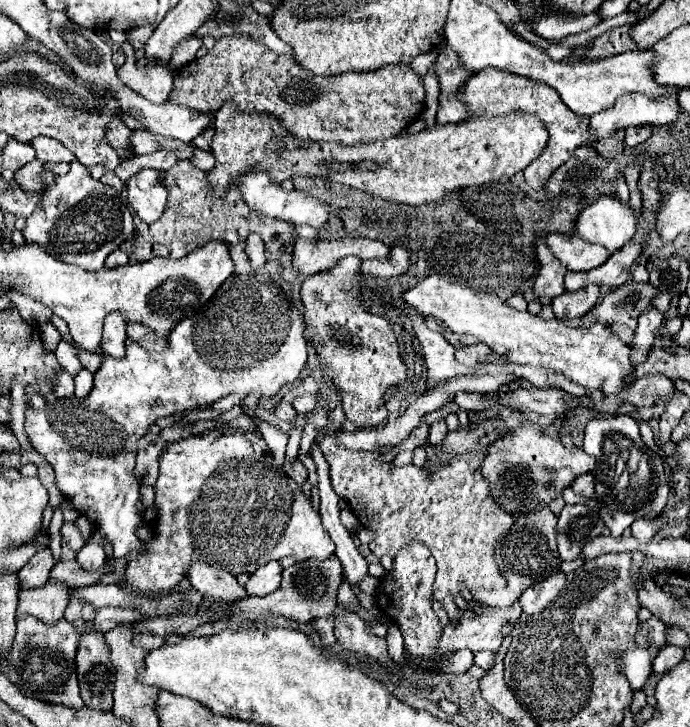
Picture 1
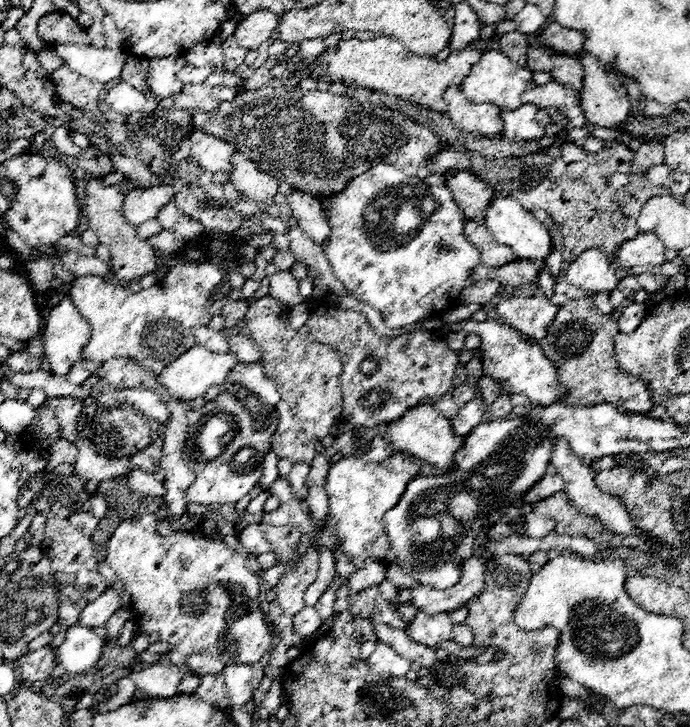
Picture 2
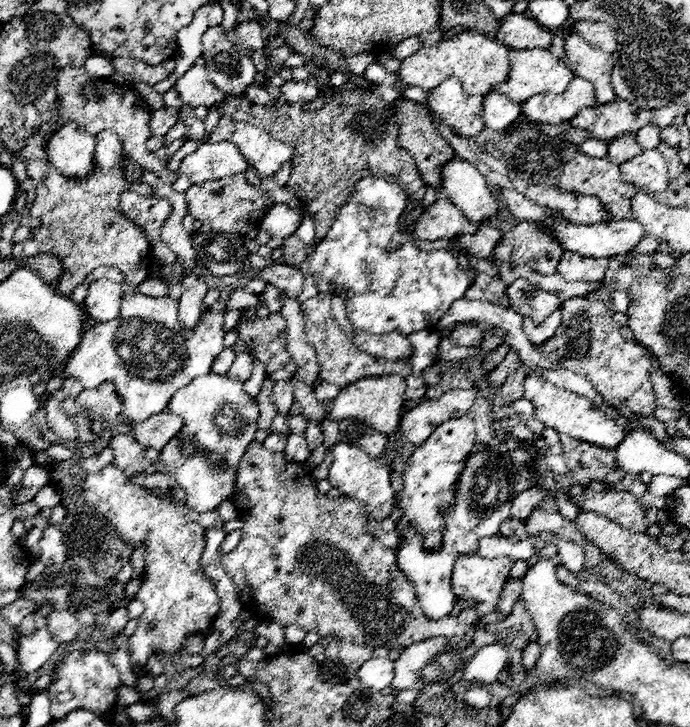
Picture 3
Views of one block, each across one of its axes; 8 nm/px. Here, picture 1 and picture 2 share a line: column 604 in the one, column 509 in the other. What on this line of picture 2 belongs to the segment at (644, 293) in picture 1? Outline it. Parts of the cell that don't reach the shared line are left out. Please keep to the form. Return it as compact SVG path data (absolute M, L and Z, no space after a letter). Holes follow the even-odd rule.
M508 296L496 304L496 312L504 324L514 326L522 334L532 338L544 338L548 326L552 324L558 306L546 296Z

